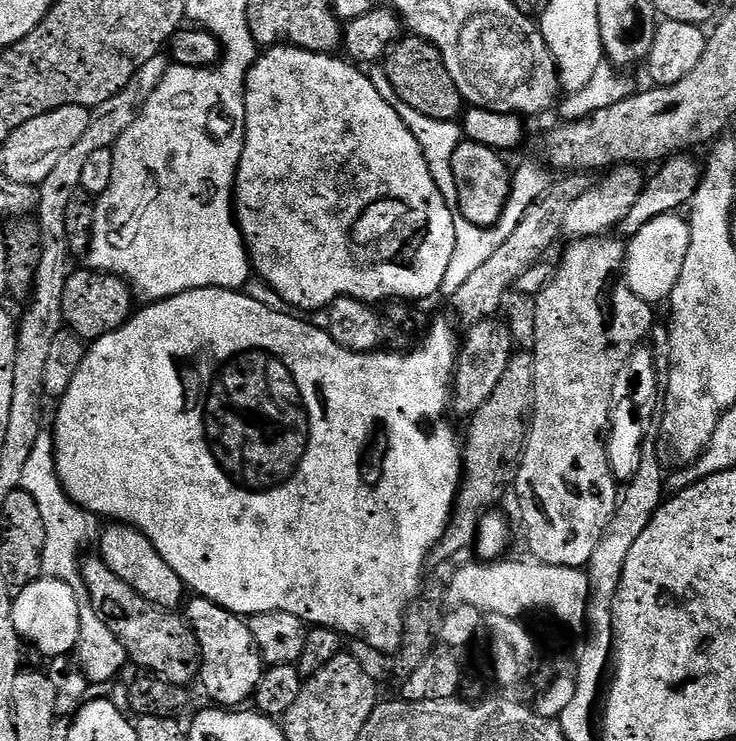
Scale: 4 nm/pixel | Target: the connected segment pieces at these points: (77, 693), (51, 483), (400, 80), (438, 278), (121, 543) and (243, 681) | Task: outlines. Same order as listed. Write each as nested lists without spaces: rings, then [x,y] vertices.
[[[90,606],[81,607],[80,610],[80,633],[74,649],[74,656],[80,659],[81,669],[68,656],[55,657],[49,663],[52,665],[46,668],[46,674],[54,686],[56,714],[60,718],[71,717],[77,711],[81,701],[89,695],[89,693],[87,694],[88,680],[93,680],[96,684],[104,684],[107,680],[114,679],[123,670],[124,664],[129,663],[126,650],[118,642],[118,638],[114,638],[114,634],[110,634],[106,624],[94,614],[94,610]]]
[[[42,430],[38,434],[38,442],[34,442],[34,451],[30,454],[26,467],[22,469],[20,488],[26,494],[30,494],[30,498],[34,498],[38,511],[42,513],[42,526],[46,526],[43,575],[73,586],[79,585],[82,553],[85,551],[84,543],[88,540],[90,516],[68,497],[68,491],[60,480],[56,469],[56,446],[51,431]]]
[[[415,34],[405,35],[396,41],[386,53],[388,64],[388,80],[392,83],[392,92],[406,106],[418,110],[426,118],[456,122],[462,116],[462,101],[458,86],[454,86],[454,78],[450,78],[450,70],[442,62],[442,54],[428,40]]]
[[[272,46],[257,55],[252,69],[244,79],[244,149],[238,158],[240,165],[236,168],[236,182],[234,178],[236,225],[248,247],[248,259],[252,261],[253,273],[257,277],[260,275],[289,304],[289,309],[301,313],[327,309],[340,296],[349,296],[361,300],[363,304],[376,306],[381,302],[395,300],[417,302],[416,300],[424,300],[427,296],[437,295],[442,286],[442,278],[446,278],[446,270],[450,267],[450,258],[454,258],[456,245],[454,218],[457,213],[453,205],[442,198],[442,190],[438,190],[438,182],[434,182],[434,174],[430,174],[430,166],[418,138],[409,130],[406,122],[402,122],[391,99],[387,95],[384,97],[376,89],[375,82],[364,73],[367,71],[361,70],[347,59],[339,60],[338,57],[336,54],[307,52],[291,46]]]
[[[112,522],[107,526],[109,528],[100,536],[100,549],[98,549],[98,555],[106,562],[106,566],[114,570],[114,574],[118,574],[118,578],[122,578],[122,582],[126,582],[130,590],[146,598],[146,602],[165,610],[176,610],[180,603],[181,607],[186,600],[186,589],[182,578],[178,578],[178,574],[170,570],[166,558],[158,554],[154,542],[150,542],[146,534],[131,528],[129,524]]]
[[[203,598],[187,601],[186,623],[198,634],[200,641],[200,674],[198,684],[204,687],[213,705],[225,710],[236,710],[253,699],[256,687],[266,667],[260,657],[254,634],[250,634],[248,620],[235,616],[230,610]]]

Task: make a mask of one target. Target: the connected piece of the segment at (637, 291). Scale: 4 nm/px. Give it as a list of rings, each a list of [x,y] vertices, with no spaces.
[[[680,214],[662,215],[646,222],[642,230],[626,244],[623,279],[629,290],[649,304],[659,305],[659,300],[667,301],[682,274],[686,254],[690,251],[690,226]]]

